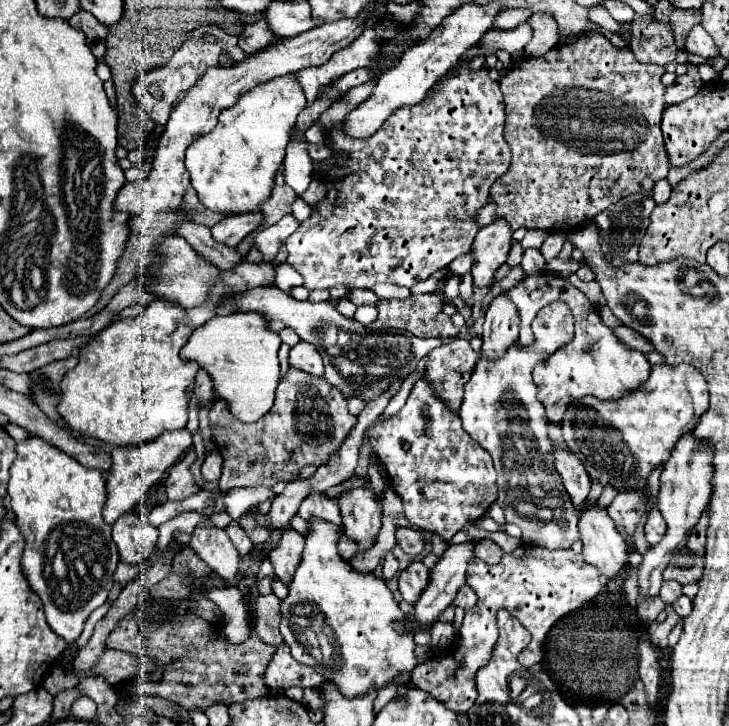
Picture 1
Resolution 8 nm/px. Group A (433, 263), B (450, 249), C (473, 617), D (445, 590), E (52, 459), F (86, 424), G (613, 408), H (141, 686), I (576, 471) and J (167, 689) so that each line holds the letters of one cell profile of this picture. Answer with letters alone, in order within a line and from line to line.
A B
C
D
E
F
G
H J
I

